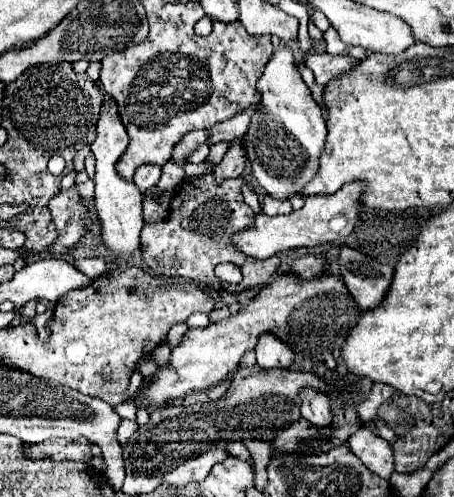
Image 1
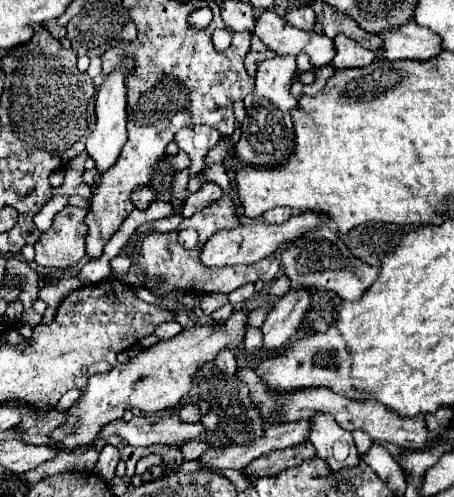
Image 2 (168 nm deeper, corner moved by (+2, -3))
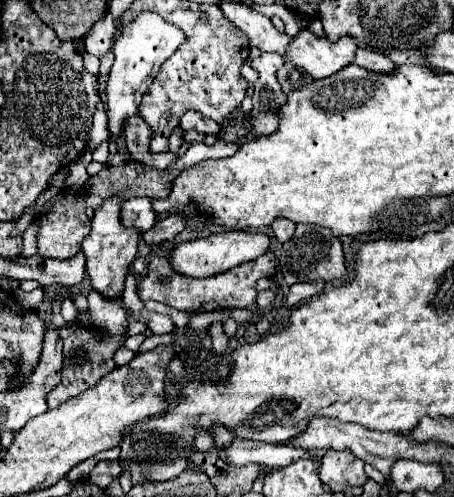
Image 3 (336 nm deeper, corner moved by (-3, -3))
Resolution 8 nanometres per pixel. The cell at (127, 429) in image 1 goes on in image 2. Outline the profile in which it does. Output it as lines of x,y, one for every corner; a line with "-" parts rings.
107,445
102,448
102,452
100,452
100,456
98,456
96,472
98,472
104,480
112,480
118,462
120,462
120,452
118,452
118,448

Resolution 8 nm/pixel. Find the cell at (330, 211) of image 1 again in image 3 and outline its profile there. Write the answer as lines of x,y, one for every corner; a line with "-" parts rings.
227,230
219,234
211,234
197,240
187,240
177,244
169,252
169,264
173,272
189,276
189,278
209,278
215,274
221,274
233,266
239,266
243,262
255,260
261,254
265,254
269,248
269,236
263,232
251,232
251,230

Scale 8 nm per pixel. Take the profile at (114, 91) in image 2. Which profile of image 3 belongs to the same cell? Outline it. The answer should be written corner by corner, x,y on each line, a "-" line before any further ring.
141,12
135,20
125,24
121,28
121,34
115,40
115,62
109,74
107,82
107,108
109,108
109,130
113,138
117,140
125,120
137,112
137,106
141,104
141,96
157,76
161,64
177,50
177,46
185,40
185,34
175,28
173,24
165,22
155,12

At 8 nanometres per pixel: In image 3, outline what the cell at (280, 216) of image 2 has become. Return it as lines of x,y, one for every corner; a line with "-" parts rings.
285,218
275,220
271,224
271,228
273,228
273,234
275,234
275,240
281,242
281,244
287,242
293,236
293,232
295,232
295,224
291,220
285,220

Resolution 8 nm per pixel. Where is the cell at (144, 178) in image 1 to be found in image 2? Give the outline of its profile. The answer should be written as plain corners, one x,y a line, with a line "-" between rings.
140,186
140,188
136,188
136,192
132,192
132,202
134,202
134,206
140,208
140,210
148,208
148,204
150,204
154,198
156,198
156,190
154,190
152,186

